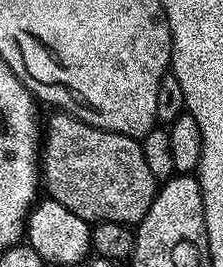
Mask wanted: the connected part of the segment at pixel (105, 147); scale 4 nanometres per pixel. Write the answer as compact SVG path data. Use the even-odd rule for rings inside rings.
M53 113L43 123L43 142L39 147L39 179L46 196L66 209L71 209L75 217L83 217L90 225L115 221L126 225L136 225L151 209L151 201L157 196L159 180L147 166L147 157L143 157L140 142L134 136L123 133L111 133L98 127L87 125L73 115Z

